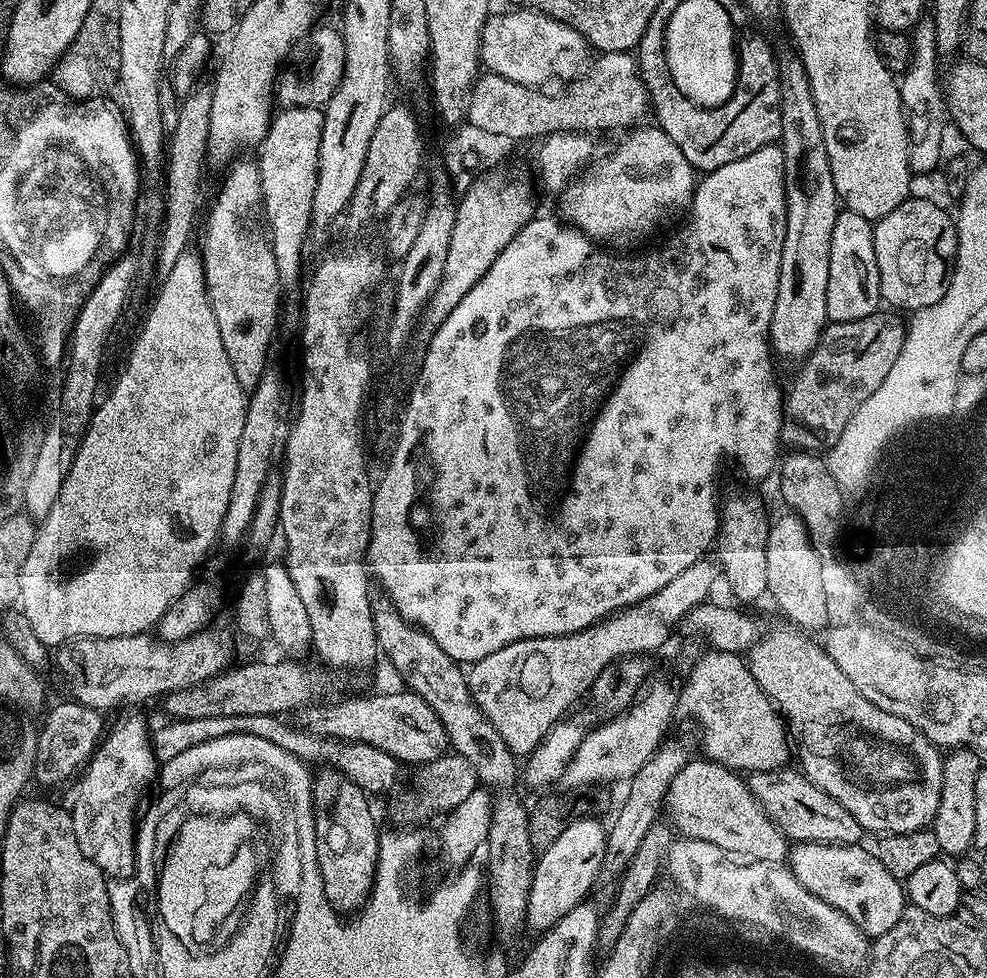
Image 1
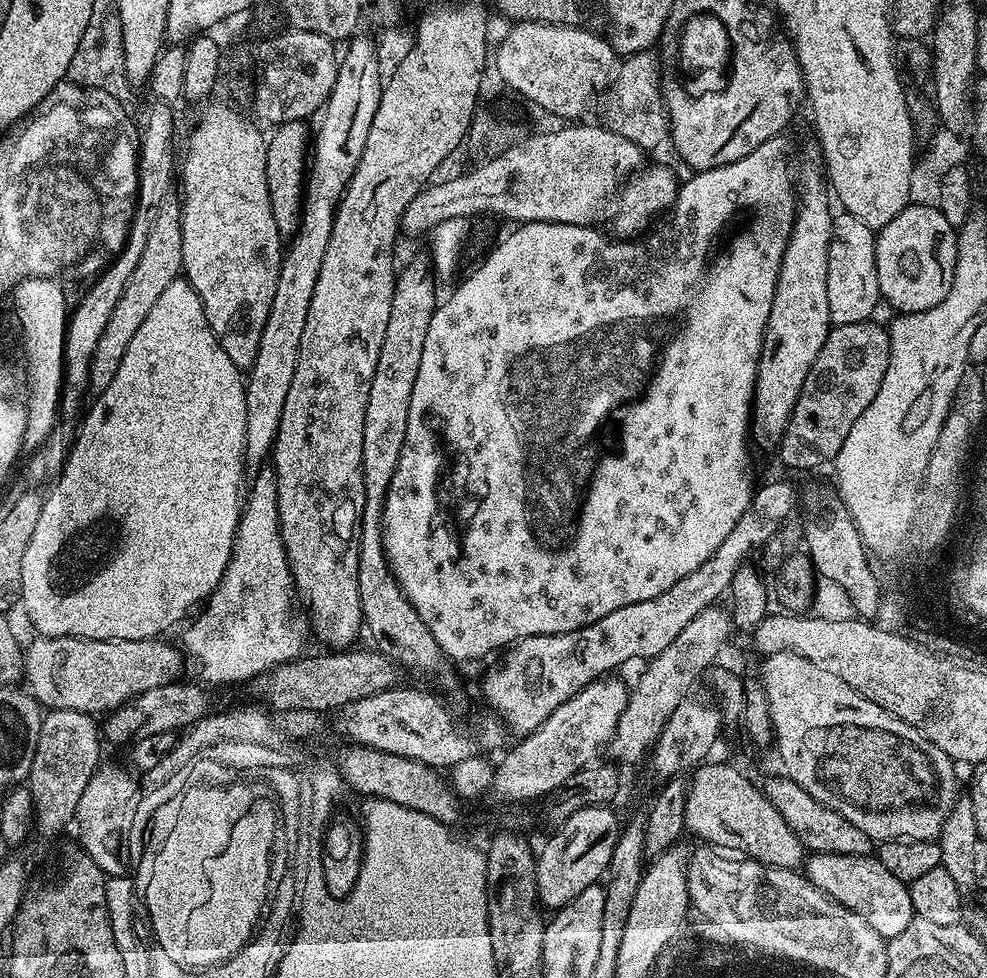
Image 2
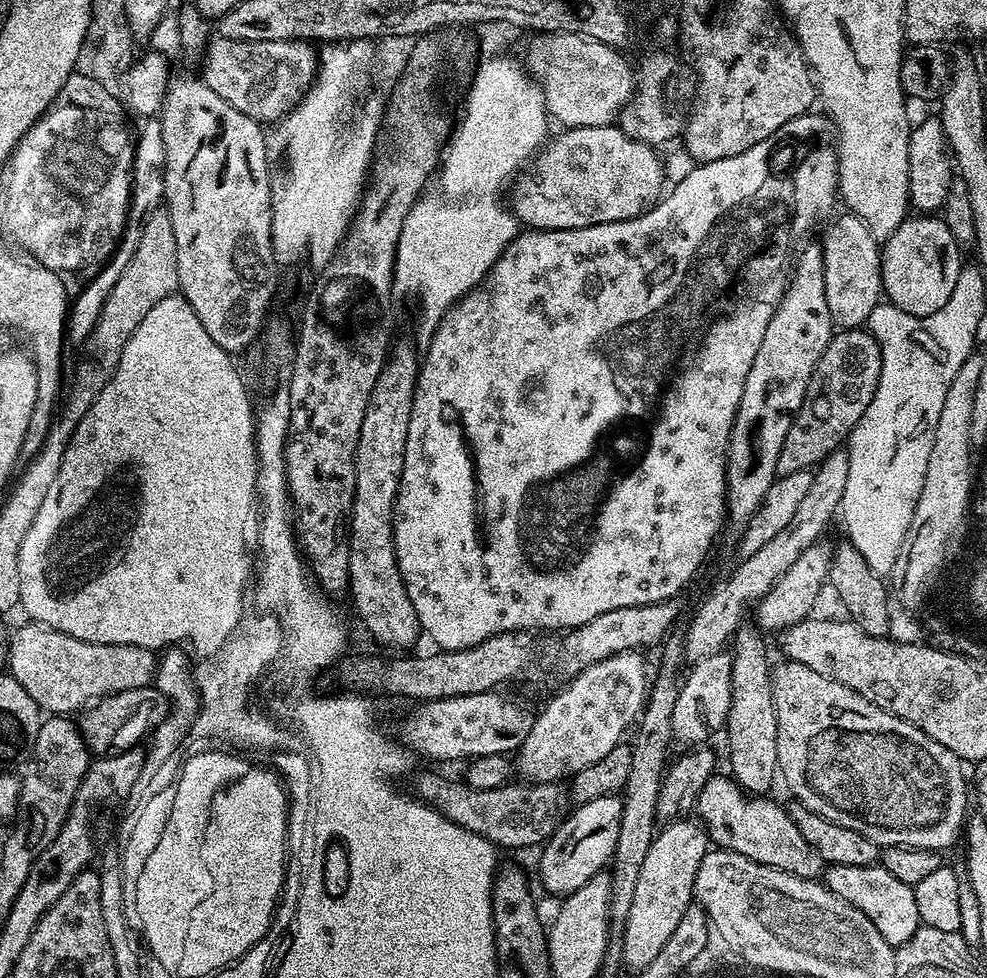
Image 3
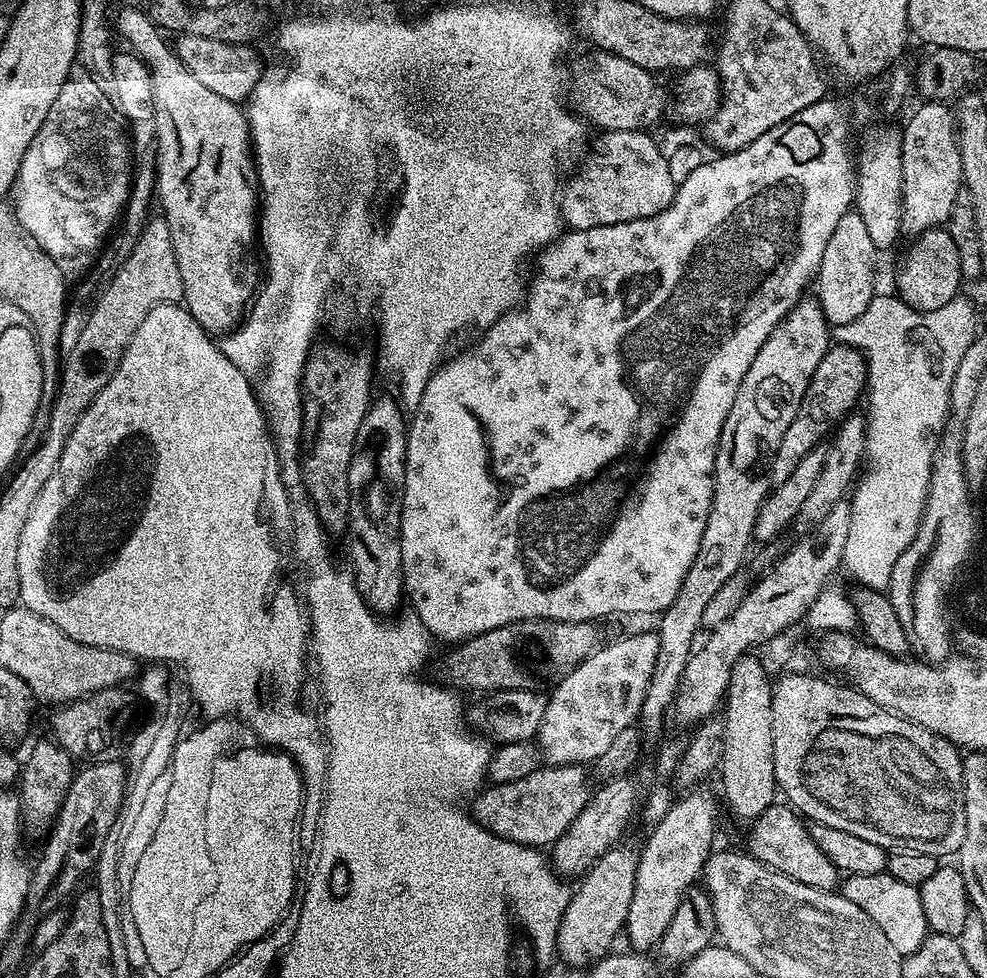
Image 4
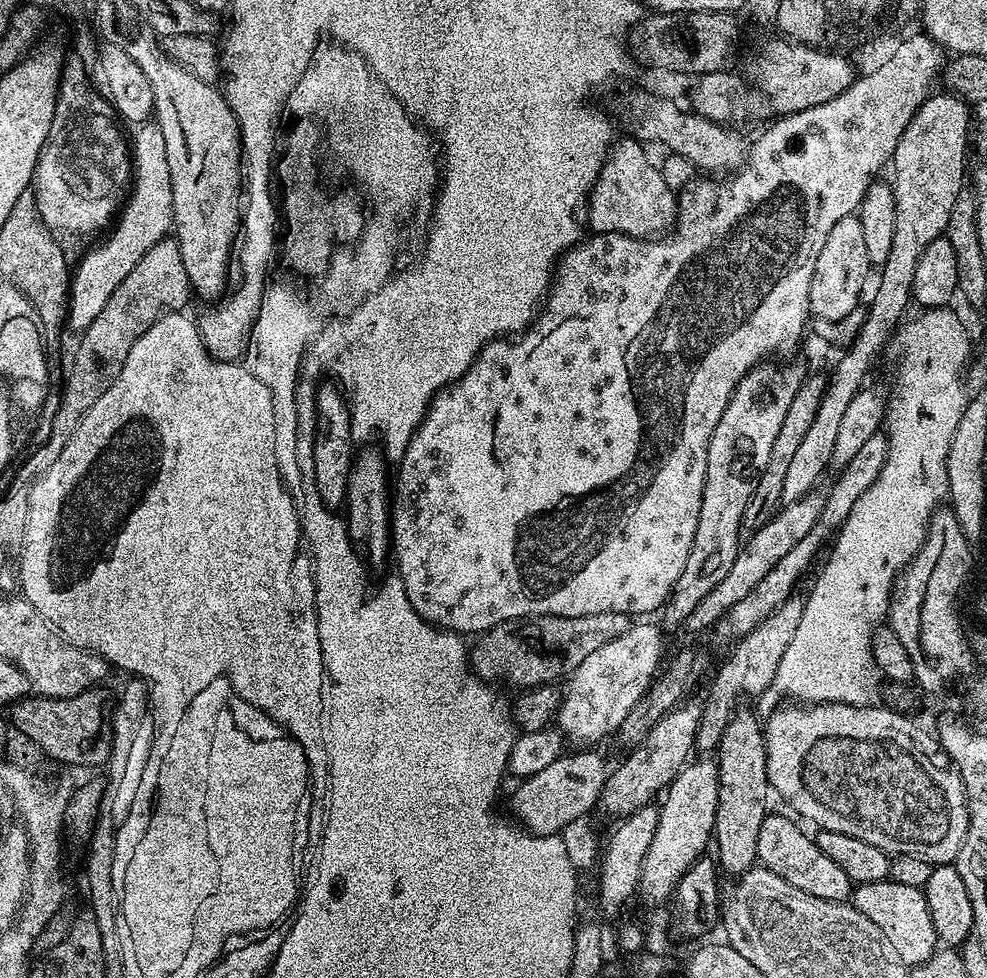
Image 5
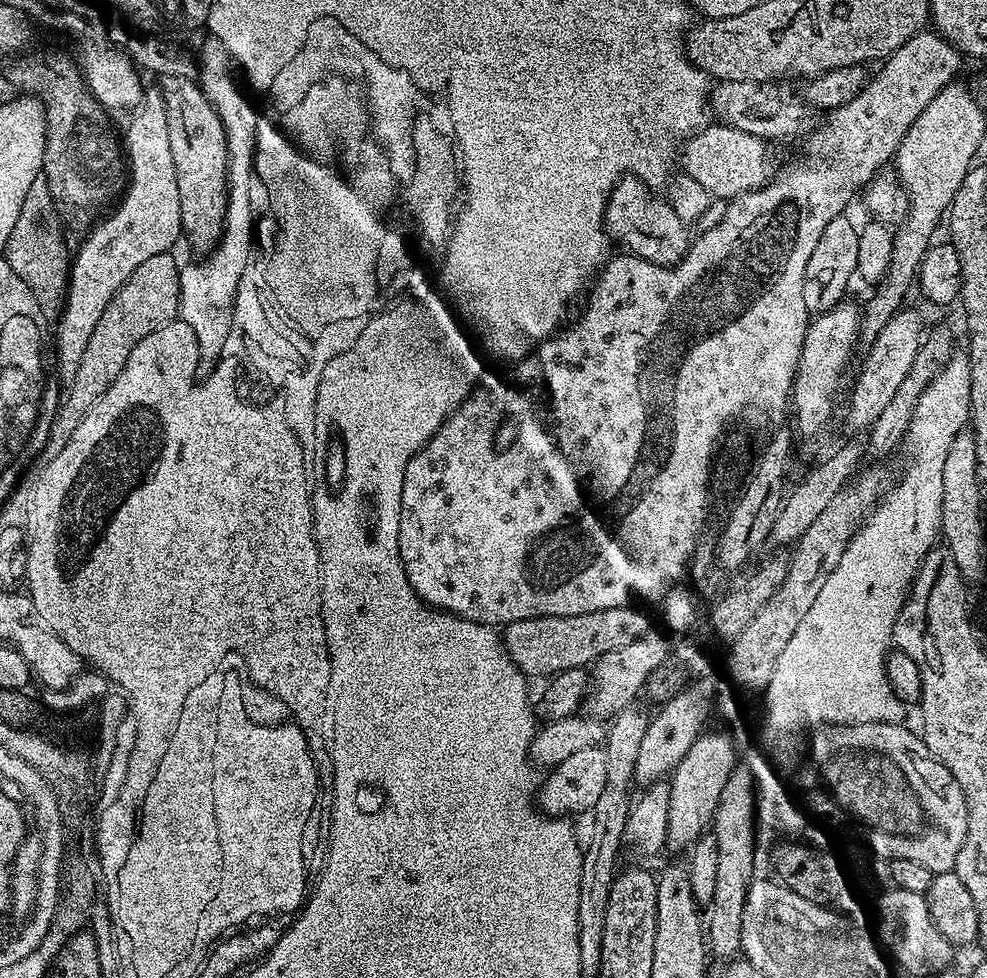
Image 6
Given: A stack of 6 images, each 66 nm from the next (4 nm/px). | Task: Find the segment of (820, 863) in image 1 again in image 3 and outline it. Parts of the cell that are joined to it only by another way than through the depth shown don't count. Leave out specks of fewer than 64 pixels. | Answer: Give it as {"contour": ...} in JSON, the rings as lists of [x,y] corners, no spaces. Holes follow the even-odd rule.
{"contour":[[[879,863],[870,866],[831,865],[826,872],[826,883],[834,894],[850,902],[850,906],[862,910],[862,914],[866,914],[866,918],[870,918],[870,922],[878,926],[878,934],[882,934],[888,944],[905,944],[922,926],[918,902],[914,902],[912,893],[913,885],[898,882],[898,878],[894,878],[894,874],[890,874],[890,870],[886,870]]]}

